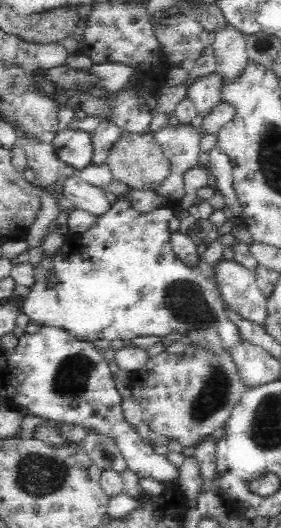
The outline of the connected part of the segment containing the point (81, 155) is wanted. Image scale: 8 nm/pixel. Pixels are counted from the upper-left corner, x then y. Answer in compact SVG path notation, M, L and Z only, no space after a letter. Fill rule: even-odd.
M60 128L52 145L57 158L82 172L94 161L94 140L92 134L82 129Z

